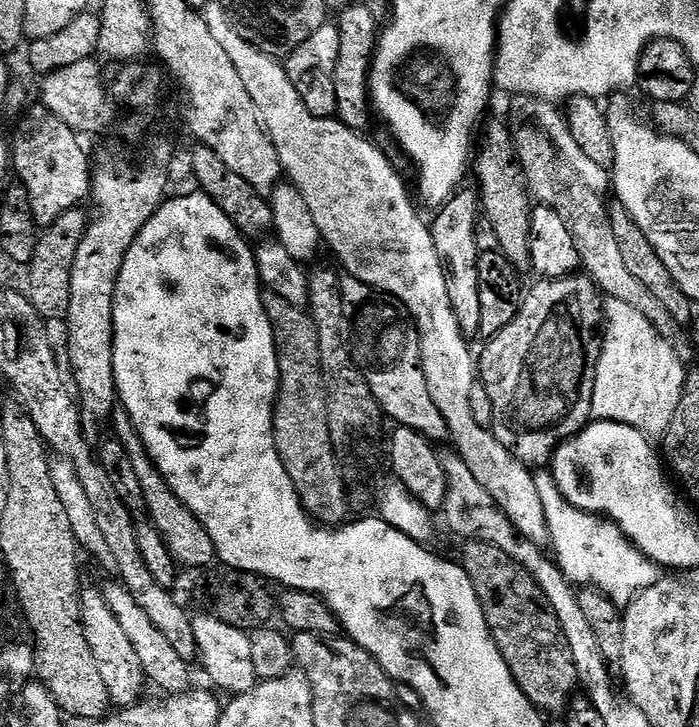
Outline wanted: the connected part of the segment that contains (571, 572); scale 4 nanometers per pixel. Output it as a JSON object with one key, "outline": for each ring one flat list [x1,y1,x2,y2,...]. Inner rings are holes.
{"outline":[[537,475,536,489,538,498,542,500,542,510,546,514,548,540,552,544,550,552,554,563,573,586,594,587,606,594,610,602,617,606,627,606,638,593,660,580,660,565,642,555,622,529,611,520,599,514,583,512,573,504,566,503,551,475]]}

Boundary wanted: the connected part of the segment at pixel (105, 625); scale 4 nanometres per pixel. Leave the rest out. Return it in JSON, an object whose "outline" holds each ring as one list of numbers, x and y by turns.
{"outline":[[81,587,80,590,80,621,82,622,82,634,86,634,86,643,90,645,90,651,94,662,98,666,101,677,106,681,106,690,110,694,113,705,117,709,135,708,141,703,140,696,146,689,142,661,134,651,134,645,130,638,122,630,114,610,106,606,106,598,99,587]]}

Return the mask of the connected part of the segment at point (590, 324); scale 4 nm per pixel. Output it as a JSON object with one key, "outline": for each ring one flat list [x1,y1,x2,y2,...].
{"outline":[[573,274,571,276,563,276,557,280,541,279,536,283,540,284,534,285,529,292,527,289,514,322,510,322,510,326,506,326,506,330,502,330,497,336,491,337,485,343,488,345,485,346,484,353,481,356,479,353,478,356,478,379,485,384,486,391,490,394,491,405,493,406,493,422,490,431,494,434,494,438,498,438,498,442,502,442,506,446,506,450,510,450,510,454,515,460,520,460,529,466,535,466,535,464,547,465,557,445,567,440,568,437,576,435,577,432,581,432,593,419,592,391,594,390,598,358,600,357,602,329,606,323,602,293,588,275]]}

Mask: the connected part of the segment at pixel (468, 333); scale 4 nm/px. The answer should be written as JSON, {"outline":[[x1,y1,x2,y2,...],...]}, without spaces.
{"outline":[[461,187,445,204,440,205,433,216,436,217,430,220,430,227,434,250,438,250,438,258,442,262,446,294,450,294,450,310,454,310,454,318,458,318,458,326,465,337,472,338,479,333,482,322,482,305,478,299,478,258,481,252,475,242,476,224,482,219,482,209,477,189]]}

